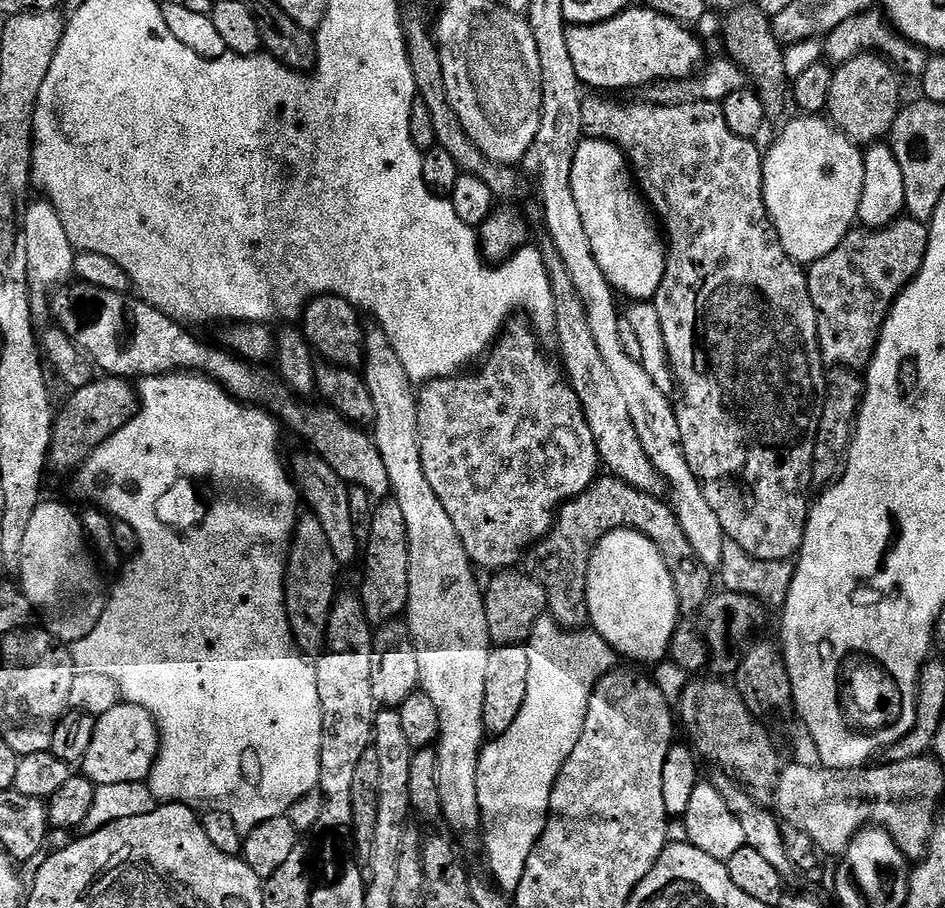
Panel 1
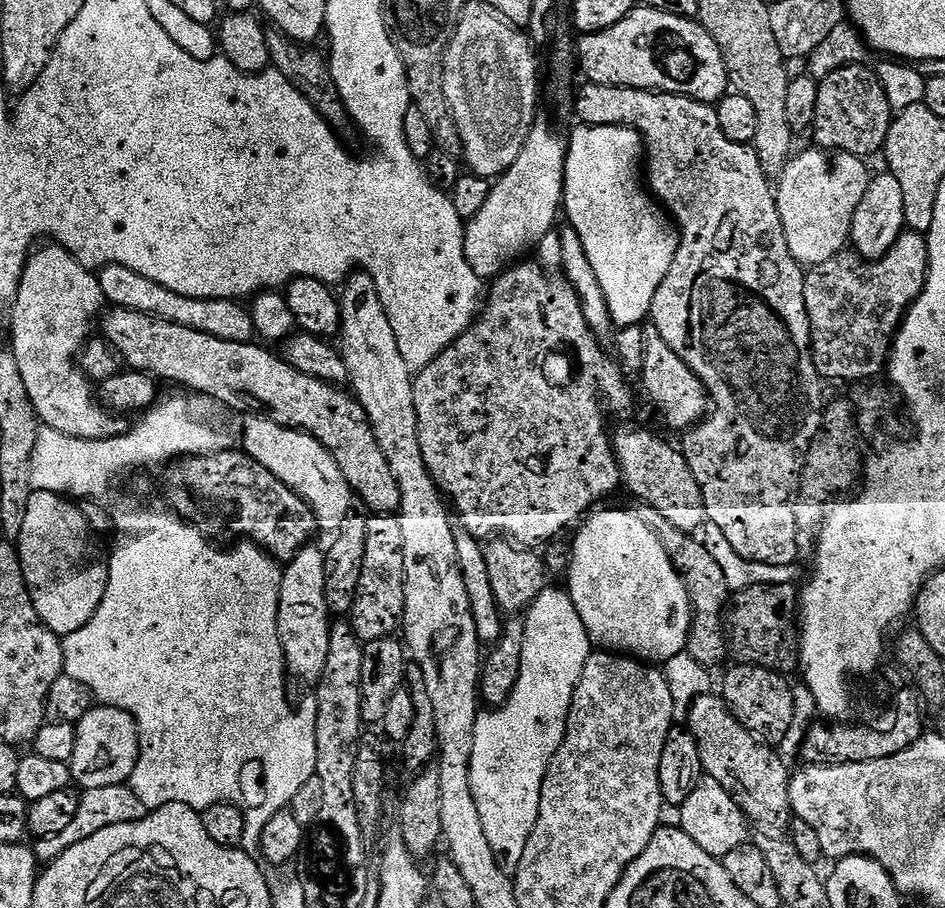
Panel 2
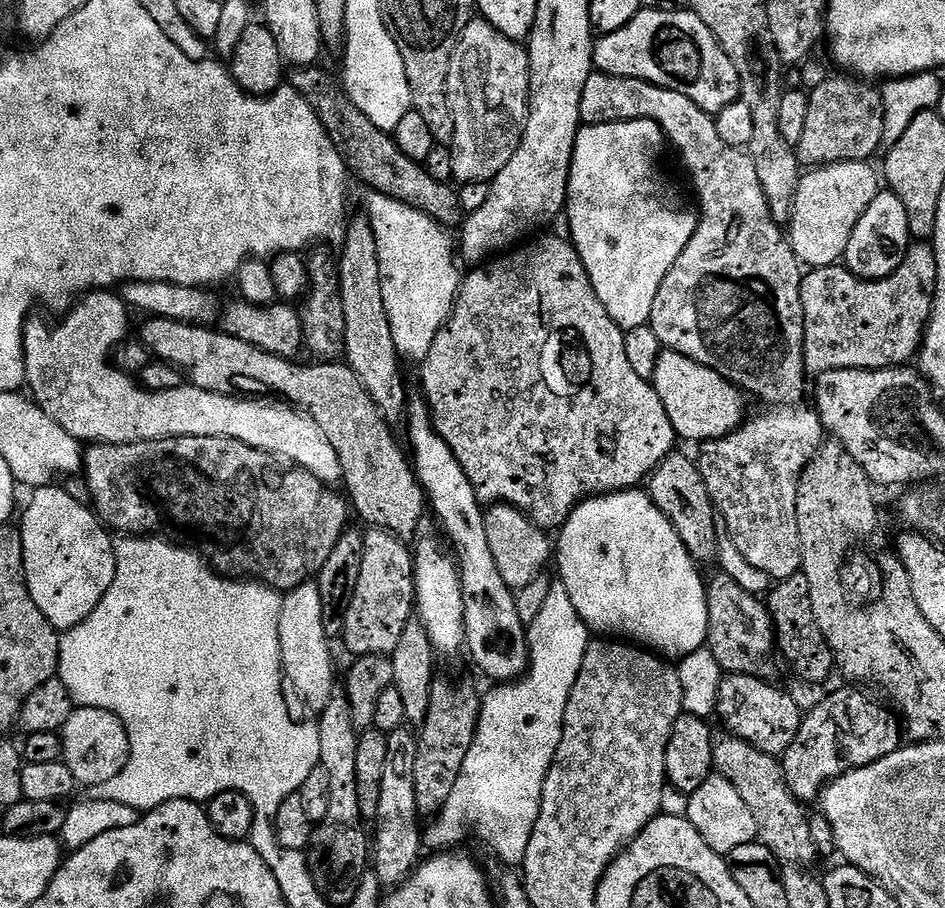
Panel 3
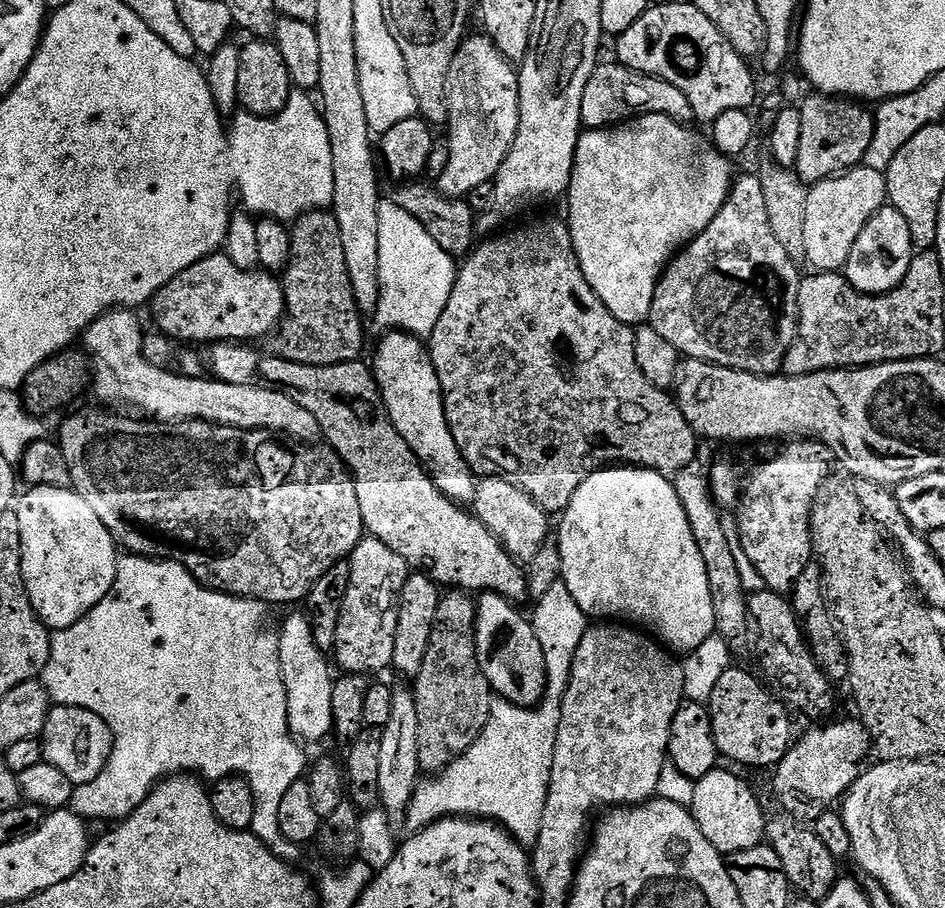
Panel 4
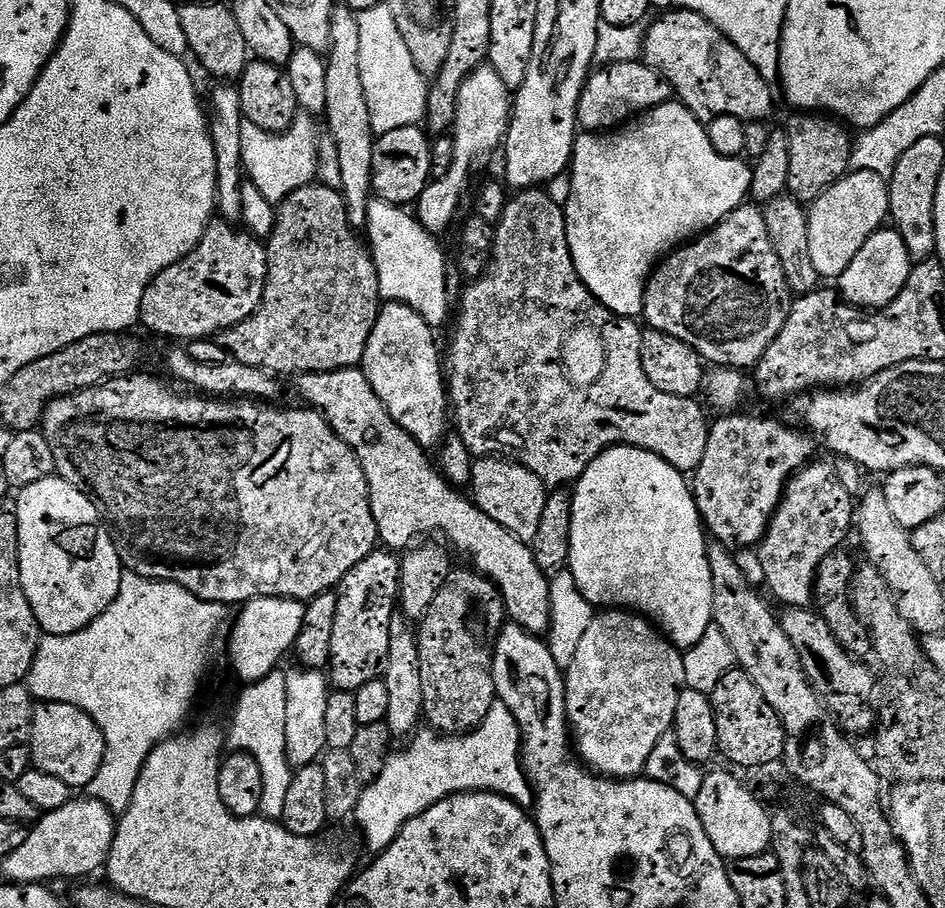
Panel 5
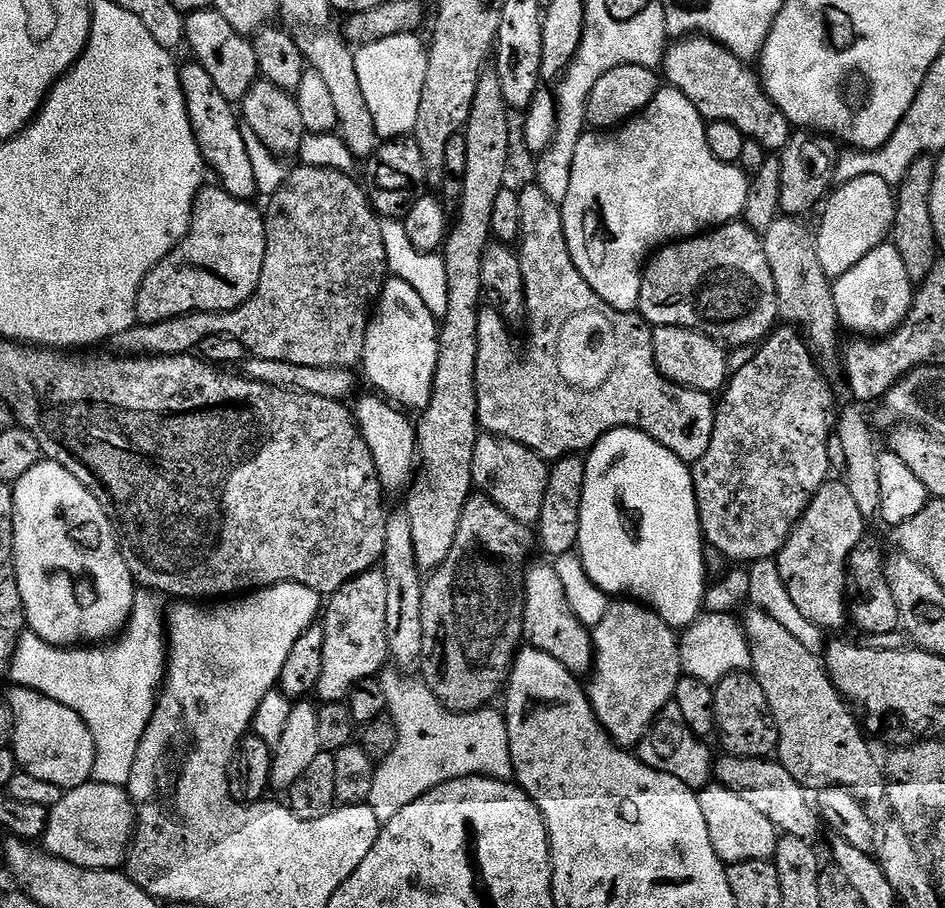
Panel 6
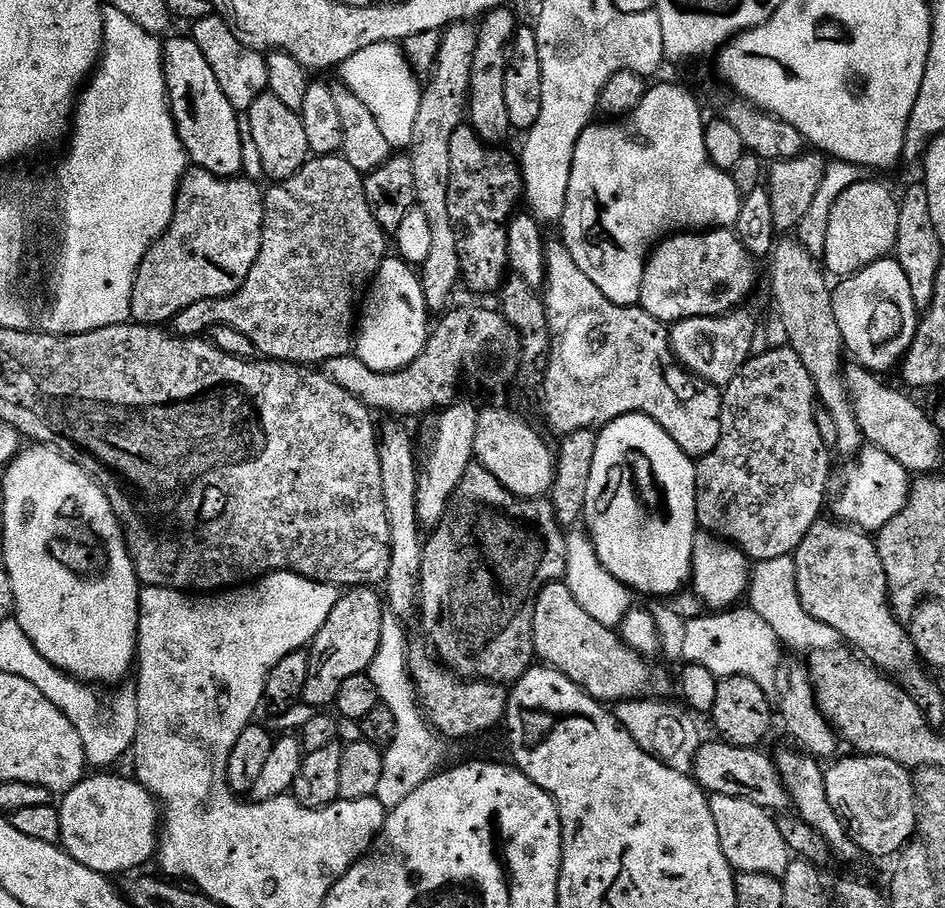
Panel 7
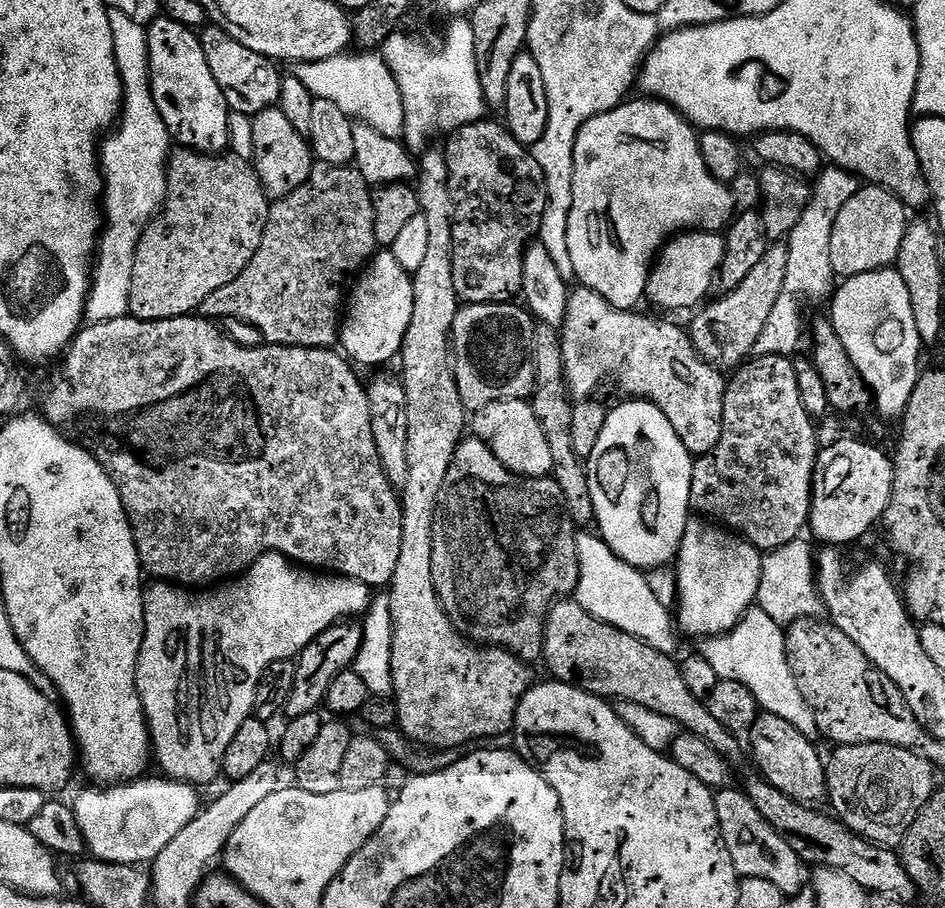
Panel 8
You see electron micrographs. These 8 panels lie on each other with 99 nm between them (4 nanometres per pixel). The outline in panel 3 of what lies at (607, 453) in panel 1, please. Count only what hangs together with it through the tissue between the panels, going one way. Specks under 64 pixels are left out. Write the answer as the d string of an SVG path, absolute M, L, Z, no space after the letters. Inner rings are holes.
M680 455L667 456L653 470L646 481L646 491L658 506L658 510L662 510L666 514L666 518L682 538L682 542L693 560L701 565L713 563L717 559L719 550L718 530L714 526L717 510L712 505L712 499L706 490L706 482L700 473L699 463L693 457L691 460L688 456Z

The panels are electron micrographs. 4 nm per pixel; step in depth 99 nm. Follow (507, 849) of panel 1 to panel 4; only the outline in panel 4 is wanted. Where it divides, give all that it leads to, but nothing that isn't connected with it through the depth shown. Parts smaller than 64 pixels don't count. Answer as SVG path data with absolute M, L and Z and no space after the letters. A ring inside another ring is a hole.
M562 582L550 586L550 591L541 600L535 601L534 607L536 613L530 616L532 629L542 646L548 675L544 699L535 708L523 708L511 704L509 700L493 699L490 718L474 746L470 746L470 750L466 750L443 772L417 783L416 794L404 818L409 829L420 831L446 816L466 816L502 825L519 844L535 846L538 842L548 783L552 777L562 698L570 682L578 642L582 642L590 620L578 602L574 602L574 594L570 594Z

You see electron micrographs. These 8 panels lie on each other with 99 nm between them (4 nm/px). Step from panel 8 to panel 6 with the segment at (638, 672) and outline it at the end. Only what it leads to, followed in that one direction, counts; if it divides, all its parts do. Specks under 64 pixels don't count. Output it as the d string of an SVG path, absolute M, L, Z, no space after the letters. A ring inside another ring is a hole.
M551 563L536 564L527 569L524 577L524 640L529 645L555 658L577 678L584 678L592 670L592 634L573 615L562 590L555 567Z

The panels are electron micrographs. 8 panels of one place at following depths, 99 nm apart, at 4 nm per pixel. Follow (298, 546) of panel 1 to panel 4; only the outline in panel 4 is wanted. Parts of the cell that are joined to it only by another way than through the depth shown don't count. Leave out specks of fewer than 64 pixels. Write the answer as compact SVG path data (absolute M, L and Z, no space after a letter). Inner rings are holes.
M292 610L284 620L284 625L278 628L280 637L280 665L284 675L284 685L288 691L288 725L293 736L305 745L316 744L319 740L324 740L327 736L333 735L332 722L334 720L334 710L331 708L330 694L332 693L332 682L334 672L328 669L329 657L318 650L318 645L314 643L314 630L312 621L308 619L303 611Z

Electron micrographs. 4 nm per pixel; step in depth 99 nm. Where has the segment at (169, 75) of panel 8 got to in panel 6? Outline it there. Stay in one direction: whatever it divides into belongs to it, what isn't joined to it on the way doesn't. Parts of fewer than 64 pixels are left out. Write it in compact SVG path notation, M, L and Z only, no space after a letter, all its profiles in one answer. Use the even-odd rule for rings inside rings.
M195 62L181 67L178 72L182 94L185 95L186 110L190 126L196 135L197 144L203 156L203 163L220 175L219 187L239 200L255 201L258 196L258 181L254 178L254 165L250 163L250 153L246 151L245 139L242 138L242 120L234 109L233 101L222 98L210 79L210 74L202 70Z

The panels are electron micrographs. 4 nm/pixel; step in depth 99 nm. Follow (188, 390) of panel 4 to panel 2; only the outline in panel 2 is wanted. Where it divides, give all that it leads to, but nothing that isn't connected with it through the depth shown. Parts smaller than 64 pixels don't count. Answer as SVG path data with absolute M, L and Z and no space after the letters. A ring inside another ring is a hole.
M61 244L45 245L29 255L18 294L10 305L10 351L18 358L22 382L43 427L76 439L109 440L125 431L126 424L104 407L93 381L78 363L80 352L93 335L92 323L97 323L105 311L104 292L93 269L82 266ZM267 415L243 417L242 448L253 456L274 478L278 478L294 494L298 494L314 510L316 525L321 533L335 534L350 514L354 493L342 478L342 470L338 470L338 462L326 450L326 446L315 440L308 432L299 432L297 428L287 428L278 422L269 420Z

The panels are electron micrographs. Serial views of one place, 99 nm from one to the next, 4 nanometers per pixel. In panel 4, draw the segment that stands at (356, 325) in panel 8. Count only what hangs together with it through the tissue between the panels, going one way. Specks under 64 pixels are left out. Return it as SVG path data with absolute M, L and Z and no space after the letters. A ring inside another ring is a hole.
M388 330L383 333L380 345L376 348L376 357L370 360L372 375L376 377L376 387L388 411L390 422L406 438L406 446L414 450L420 459L420 465L428 472L428 477L446 494L446 498L456 501L461 506L471 506L476 500L477 473L466 462L450 434L446 422L444 395L434 370L432 353L425 341L419 336L412 336L403 330Z

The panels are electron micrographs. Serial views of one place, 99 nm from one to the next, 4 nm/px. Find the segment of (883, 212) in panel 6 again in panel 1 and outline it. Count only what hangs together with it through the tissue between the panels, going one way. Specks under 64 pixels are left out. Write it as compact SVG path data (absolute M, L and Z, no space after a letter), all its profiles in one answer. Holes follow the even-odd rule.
M796 114L796 117L777 134L776 141L769 146L768 152L766 148L762 159L764 162L764 201L766 202L766 210L768 211L768 217L772 219L773 226L776 227L776 233L786 250L786 254L801 266L811 266L814 262L826 258L826 254L830 254L830 250L834 250L834 246L838 246L842 242L842 238L846 238L846 234L853 231L860 215L862 186L864 185L864 152L846 133L837 130L831 119L820 114Z

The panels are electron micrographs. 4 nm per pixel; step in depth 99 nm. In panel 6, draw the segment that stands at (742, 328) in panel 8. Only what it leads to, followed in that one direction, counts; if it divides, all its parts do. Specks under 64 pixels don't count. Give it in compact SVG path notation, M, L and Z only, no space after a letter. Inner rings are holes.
M653 327L652 345L654 346L654 362L658 366L660 374L673 384L693 388L699 392L716 394L727 385L730 379L727 356L729 353L726 351L725 345L711 340L706 333L696 328Z

